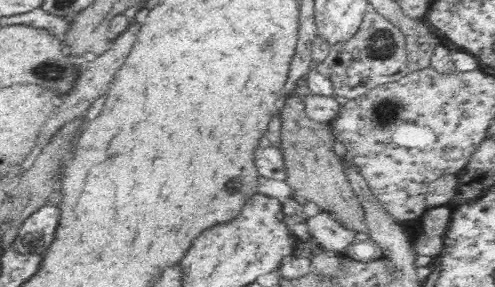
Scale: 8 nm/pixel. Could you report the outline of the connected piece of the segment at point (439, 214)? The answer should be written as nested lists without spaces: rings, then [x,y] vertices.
[[[445,205],[431,208],[420,217],[424,235],[413,245],[418,256],[428,255],[433,258],[441,255],[452,213],[453,210]]]

